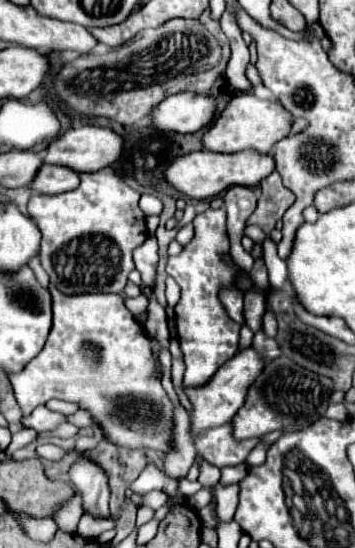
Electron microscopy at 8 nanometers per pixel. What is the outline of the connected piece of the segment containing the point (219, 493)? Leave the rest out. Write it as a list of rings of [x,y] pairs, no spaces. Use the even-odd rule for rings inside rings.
[[[217,483],[211,487],[211,493],[217,499],[217,517],[221,521],[231,521],[237,509],[237,501],[239,501],[239,485]]]

